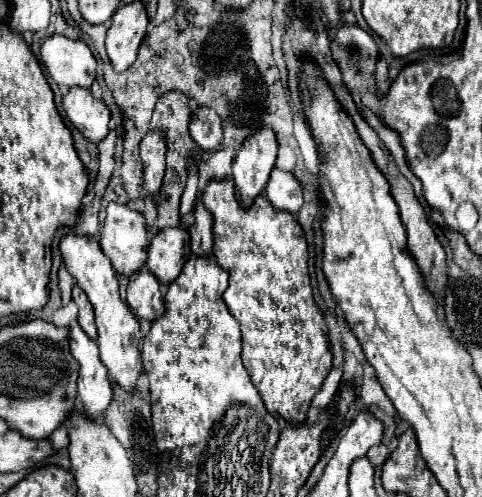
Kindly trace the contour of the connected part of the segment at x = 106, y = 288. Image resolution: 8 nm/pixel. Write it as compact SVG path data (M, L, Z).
M68 234L60 242L60 250L62 250L66 270L76 278L78 286L86 292L90 304L94 306L96 326L98 326L96 344L100 348L100 360L108 368L110 380L126 392L136 390L136 380L142 374L140 350L138 350L140 340L142 340L142 332L140 332L138 318L120 300L118 278L116 278L116 272L114 272L110 260L106 260L100 244L94 238L82 238L82 236Z

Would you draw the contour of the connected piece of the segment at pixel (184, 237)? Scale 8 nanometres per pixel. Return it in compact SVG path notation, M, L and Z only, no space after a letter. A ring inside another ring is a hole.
M164 228L150 242L146 266L162 284L170 284L178 278L186 262L186 246L189 241L188 231Z

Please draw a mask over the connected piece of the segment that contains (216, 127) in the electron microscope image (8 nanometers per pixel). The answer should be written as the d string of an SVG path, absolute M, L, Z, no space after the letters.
M198 106L190 116L190 136L202 150L218 150L222 146L222 120L206 106Z

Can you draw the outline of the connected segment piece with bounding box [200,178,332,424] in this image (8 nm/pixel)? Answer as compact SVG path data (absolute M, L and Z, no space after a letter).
M232 178L210 180L202 190L200 200L214 218L214 258L218 266L230 276L230 284L224 292L224 302L242 330L242 364L248 368L250 380L256 384L266 410L274 418L284 418L286 422L300 424L306 420L312 398L332 368L332 354L326 340L326 322L312 298L312 286L308 278L308 246L304 232L290 212L274 208L262 194L250 208L240 208L236 202Z

